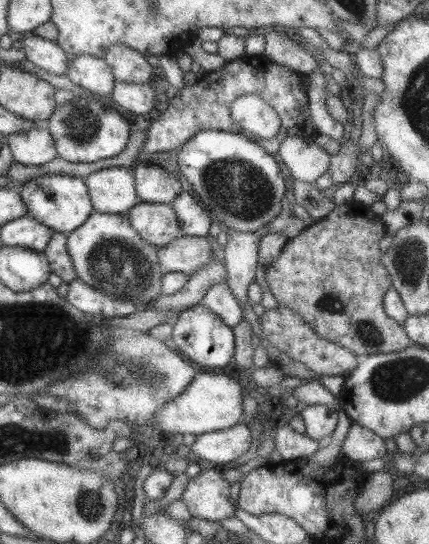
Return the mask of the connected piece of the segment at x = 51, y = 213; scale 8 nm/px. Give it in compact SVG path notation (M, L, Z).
M44 173L28 179L18 188L18 193L27 207L26 215L32 216L54 232L69 234L80 227L93 210L86 184L79 176Z

